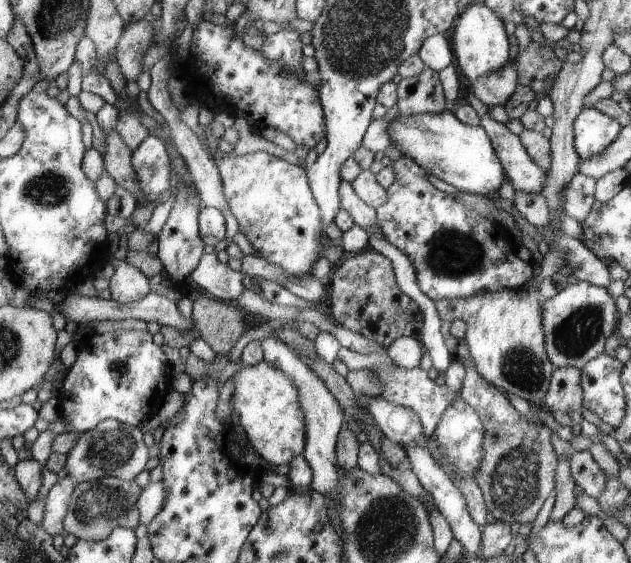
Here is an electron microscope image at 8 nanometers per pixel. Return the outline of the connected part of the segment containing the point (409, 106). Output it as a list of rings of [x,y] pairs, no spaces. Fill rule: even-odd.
[[[425,67],[419,75],[403,78],[397,84],[398,108],[402,116],[439,113],[446,106],[439,73]]]

